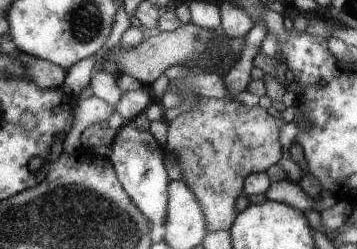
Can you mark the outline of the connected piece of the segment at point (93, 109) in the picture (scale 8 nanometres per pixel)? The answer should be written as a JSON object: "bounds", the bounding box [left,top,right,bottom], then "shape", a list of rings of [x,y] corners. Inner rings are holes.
{"bounds":[63,95,115,153],"shape":[[[95,95],[90,97],[90,99],[84,99],[84,101],[78,100],[77,106],[75,107],[75,123],[70,133],[68,133],[70,142],[63,145],[63,152],[72,153],[72,151],[81,145],[79,137],[82,135],[82,131],[88,129],[90,125],[108,121],[107,119],[115,112],[115,105],[110,105]]]}

